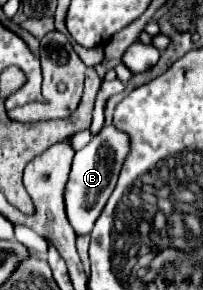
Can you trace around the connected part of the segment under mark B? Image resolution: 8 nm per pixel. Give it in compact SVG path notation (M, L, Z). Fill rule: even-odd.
M108 125L96 137L92 137L92 141L84 149L80 149L74 155L70 177L64 187L64 209L68 215L68 223L72 225L76 235L88 235L92 231L94 221L98 219L100 211L104 209L108 197L114 191L116 171L120 171L126 153L128 153L128 137L116 131L116 127Z

